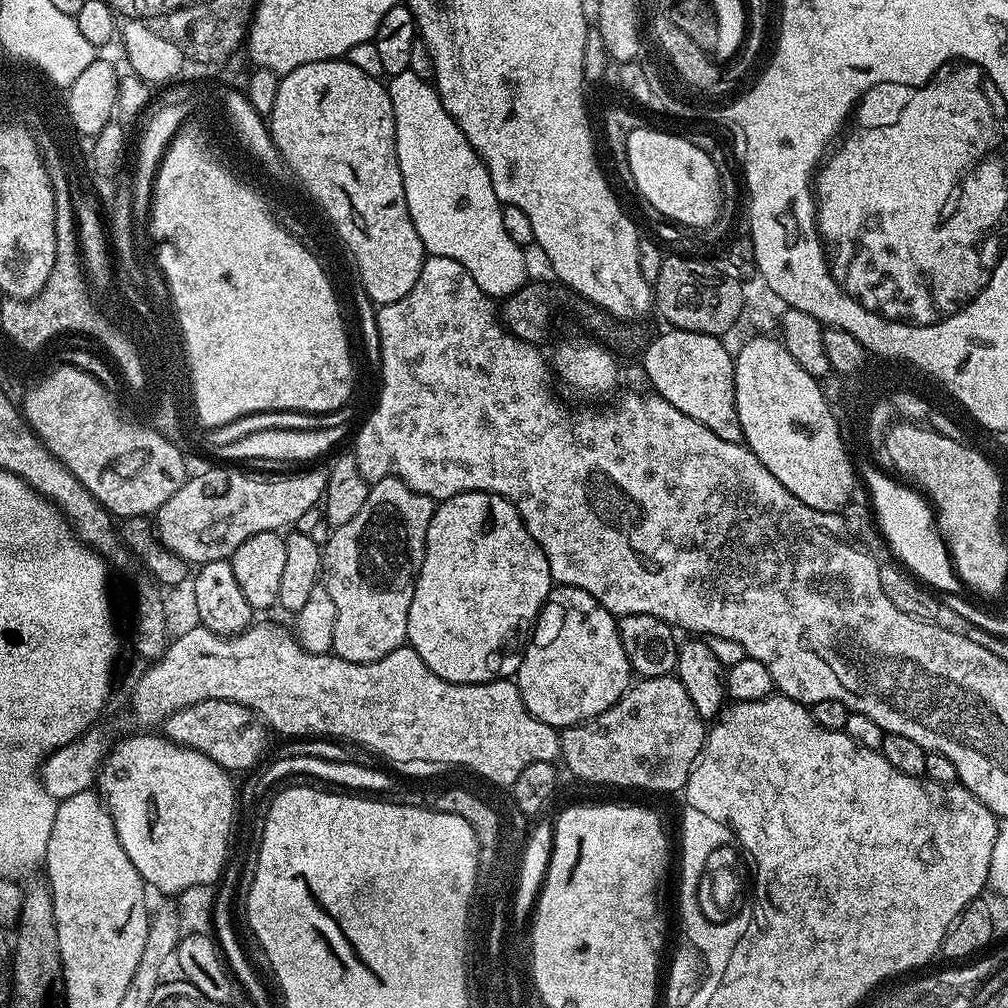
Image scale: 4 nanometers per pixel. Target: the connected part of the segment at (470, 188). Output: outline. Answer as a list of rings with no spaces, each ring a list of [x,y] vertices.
[[[412,70],[403,72],[391,77],[386,84],[394,110],[398,166],[402,170],[402,186],[406,190],[406,206],[410,210],[414,230],[418,230],[418,238],[422,238],[422,246],[428,256],[454,258],[454,262],[462,262],[487,296],[503,298],[514,294],[521,284],[527,284],[530,280],[525,249],[519,248],[502,227],[502,205],[494,194],[494,186],[482,158],[458,122],[454,122],[442,106],[435,87],[414,73]]]

